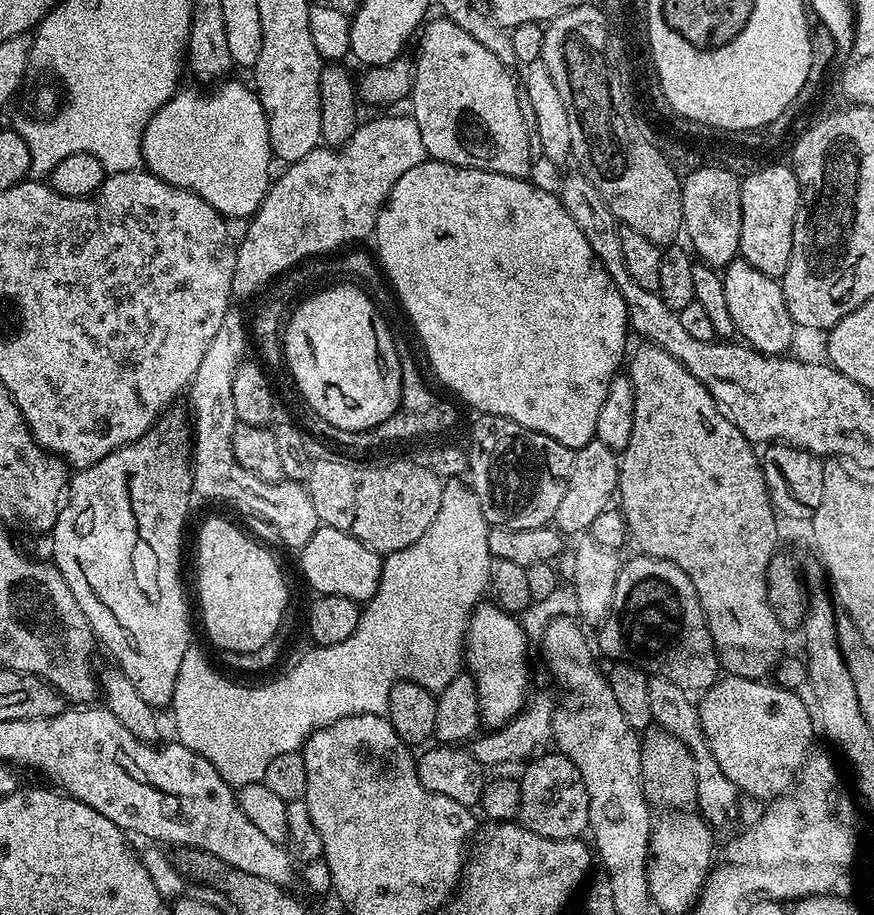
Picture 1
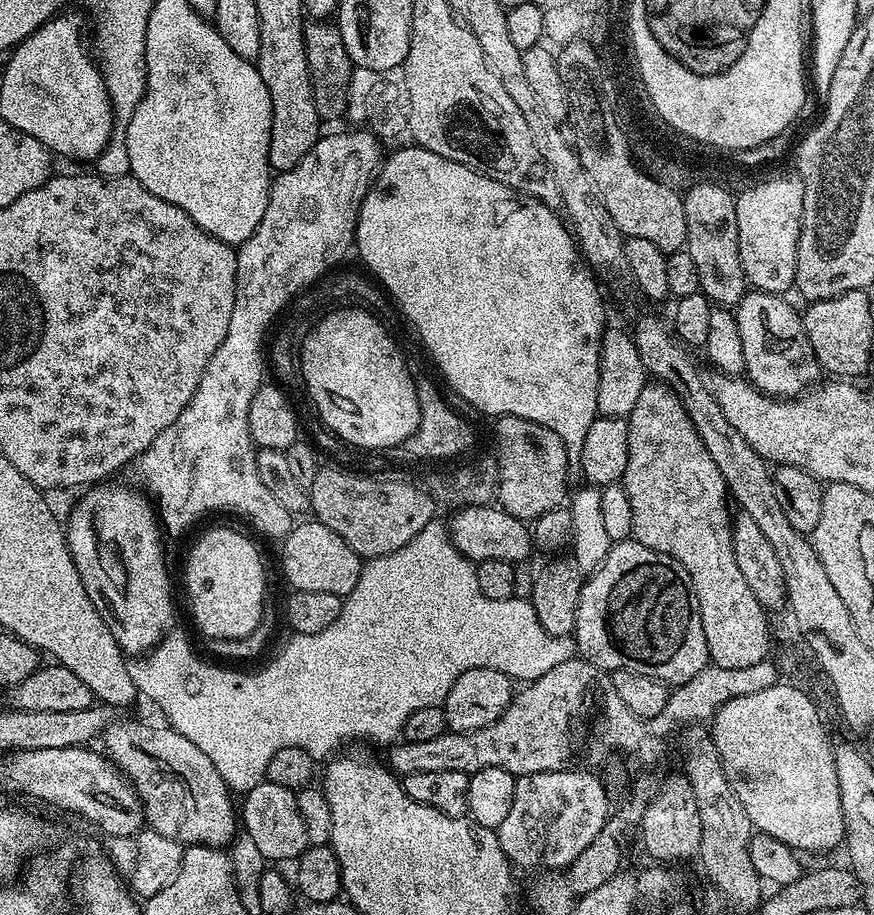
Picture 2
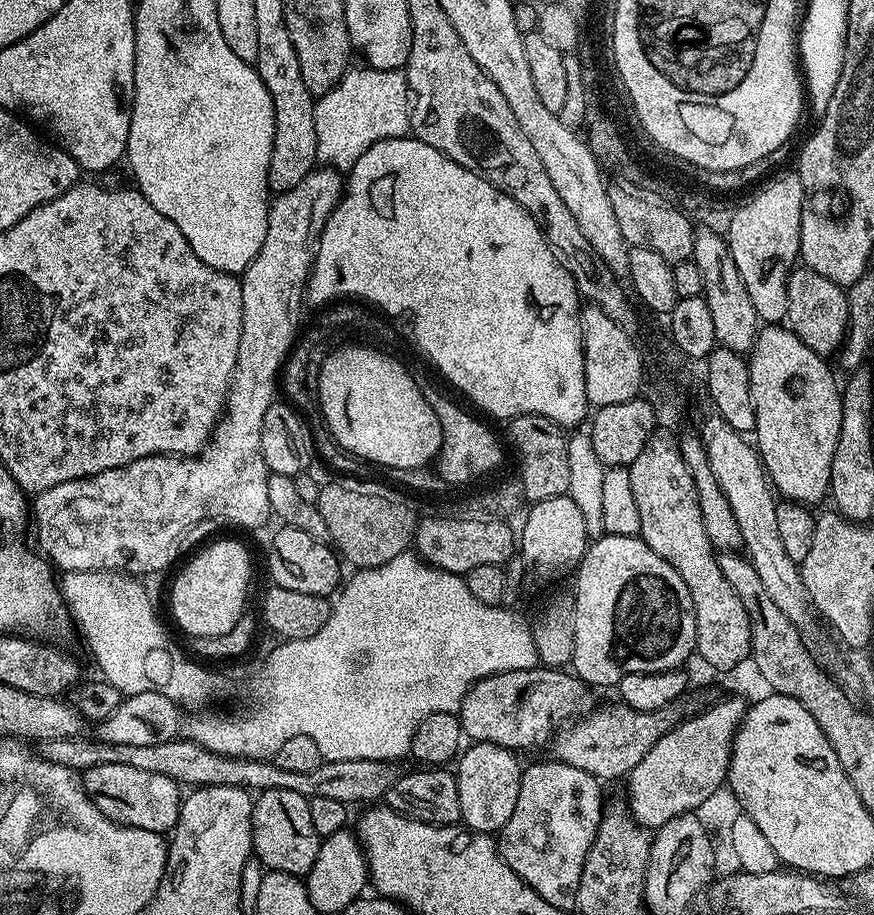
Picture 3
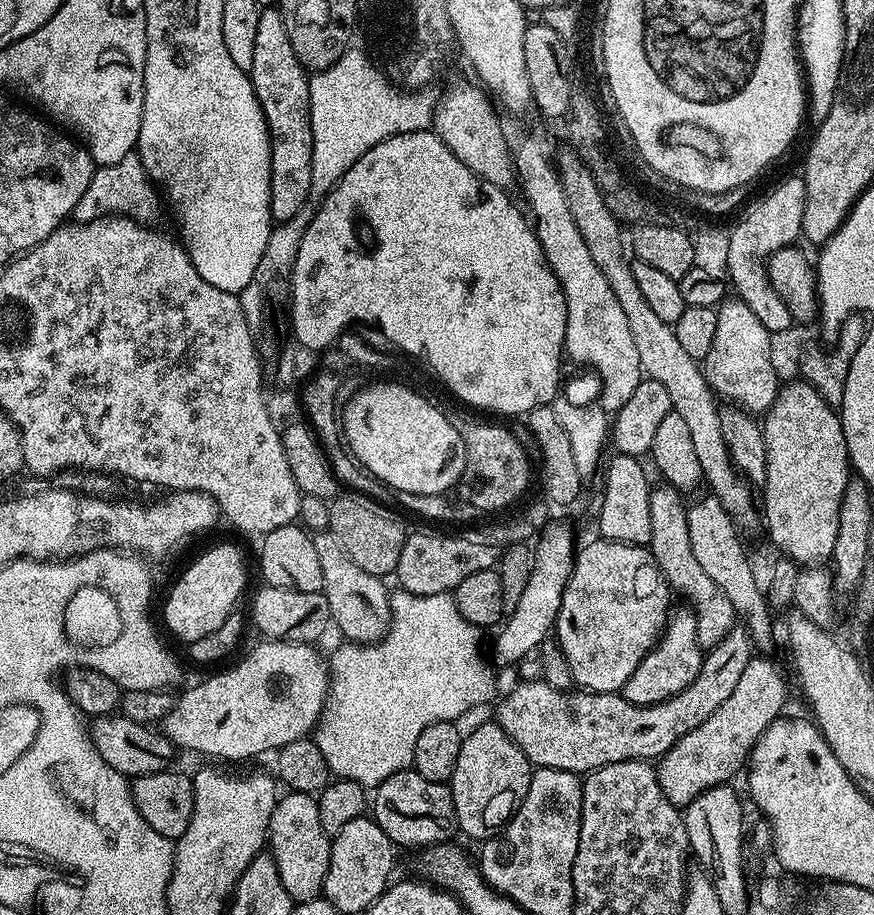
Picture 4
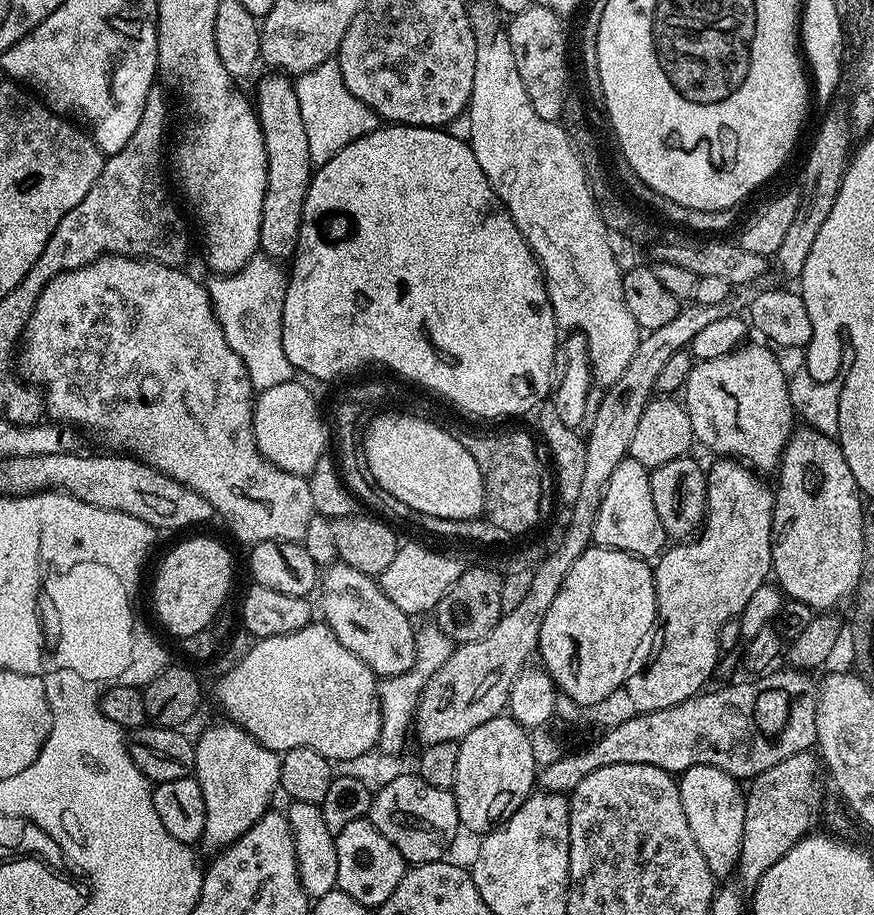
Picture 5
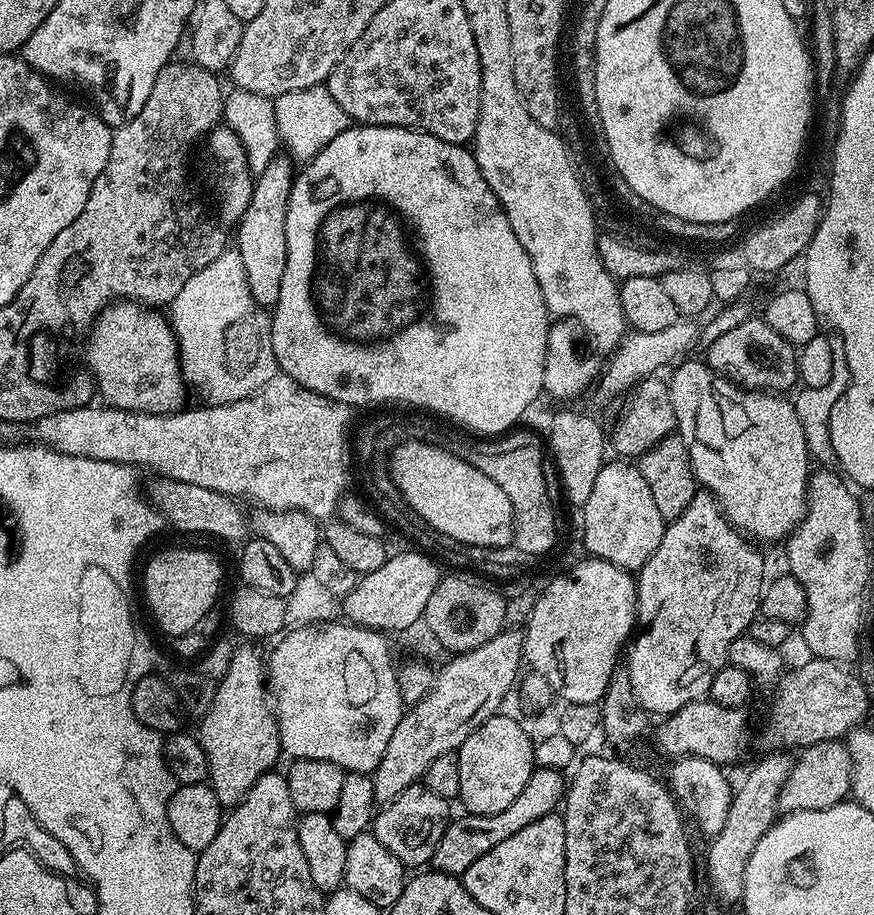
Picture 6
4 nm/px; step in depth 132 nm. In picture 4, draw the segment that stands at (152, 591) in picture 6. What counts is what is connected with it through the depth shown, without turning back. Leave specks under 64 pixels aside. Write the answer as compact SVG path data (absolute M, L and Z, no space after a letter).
M220 544L217 548L208 548L176 581L164 600L164 624L183 642L191 642L206 634L218 630L226 618L237 611L240 595L244 592L244 560L240 552L232 544Z

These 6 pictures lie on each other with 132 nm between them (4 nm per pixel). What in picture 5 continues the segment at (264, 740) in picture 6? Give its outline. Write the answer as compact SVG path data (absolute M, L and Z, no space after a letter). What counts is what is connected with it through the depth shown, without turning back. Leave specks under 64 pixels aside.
M231 722L212 724L200 737L195 737L194 775L198 786L202 786L202 798L206 801L206 826L202 837L203 847L223 850L233 844L254 822L258 822L264 813L273 807L272 795L280 788L280 756L262 746L244 728Z

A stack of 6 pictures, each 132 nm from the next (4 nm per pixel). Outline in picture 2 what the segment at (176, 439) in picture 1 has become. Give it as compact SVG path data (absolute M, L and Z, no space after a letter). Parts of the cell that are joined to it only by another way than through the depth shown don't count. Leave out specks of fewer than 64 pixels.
M104 482L83 493L85 496L73 506L68 520L66 516L66 535L74 566L78 568L78 578L82 578L82 586L90 602L94 602L94 610L98 610L102 622L106 622L120 649L135 658L151 652L173 627L172 584L168 581L164 548L160 545L162 528L149 497L143 491L135 492L112 483L116 482Z

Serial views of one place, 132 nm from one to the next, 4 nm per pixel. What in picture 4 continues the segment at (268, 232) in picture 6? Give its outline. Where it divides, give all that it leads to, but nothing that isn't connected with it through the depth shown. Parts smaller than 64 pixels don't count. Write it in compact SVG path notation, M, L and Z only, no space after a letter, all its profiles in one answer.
M265 7L258 18L258 31L254 38L254 66L251 70L252 85L258 102L264 111L268 123L268 136L272 139L270 154L270 210L276 222L294 218L310 194L311 154L314 150L314 138L310 130L310 86L309 73L298 62L294 46L290 46L290 34L286 34L286 22L279 7Z

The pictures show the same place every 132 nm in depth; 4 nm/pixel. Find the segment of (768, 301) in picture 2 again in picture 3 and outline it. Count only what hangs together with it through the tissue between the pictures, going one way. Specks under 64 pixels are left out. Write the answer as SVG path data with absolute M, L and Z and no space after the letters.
M764 326L756 333L756 341L752 344L752 351L747 357L748 373L750 374L750 398L754 398L754 414L756 415L756 430L754 433L754 444L760 454L760 460L764 464L765 473L775 491L779 493L785 501L794 504L813 506L820 499L827 497L830 492L830 466L834 462L834 450L838 450L838 430L842 430L842 395L841 385L836 384L832 377L832 372L828 369L829 361L820 356L810 346L806 346L795 336L791 328L787 326Z

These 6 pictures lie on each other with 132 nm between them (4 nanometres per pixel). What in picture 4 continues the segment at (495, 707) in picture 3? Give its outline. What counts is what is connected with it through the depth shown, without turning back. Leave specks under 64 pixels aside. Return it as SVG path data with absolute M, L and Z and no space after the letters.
M737 626L718 642L705 655L702 666L698 670L698 678L686 686L674 698L666 698L666 702L658 702L650 706L638 706L631 704L622 694L614 692L585 692L583 690L564 691L550 686L543 678L528 680L520 684L500 705L496 708L495 723L499 724L502 730L516 743L518 750L526 754L528 763L536 768L553 768L554 770L566 770L577 774L587 774L601 768L610 766L614 762L626 762L627 760L642 760L645 762L655 761L657 758L668 753L690 730L698 730L730 694L738 686L742 679L742 670L754 655L752 636L748 633L747 627Z

